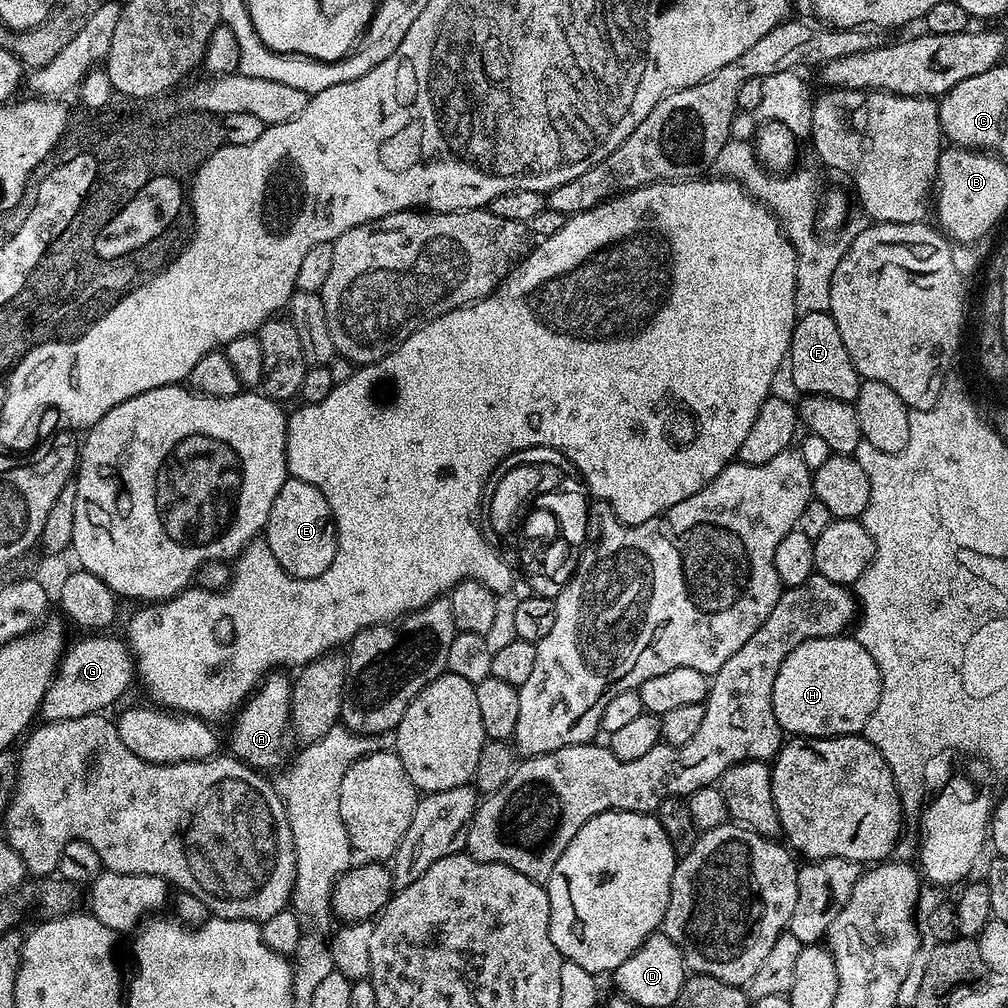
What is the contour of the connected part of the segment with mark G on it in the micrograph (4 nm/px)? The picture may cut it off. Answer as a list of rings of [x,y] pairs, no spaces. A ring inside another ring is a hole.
[[[88,634],[85,640],[65,651],[55,676],[40,703],[39,715],[45,721],[86,718],[103,713],[134,680],[134,661],[123,639],[112,634]]]

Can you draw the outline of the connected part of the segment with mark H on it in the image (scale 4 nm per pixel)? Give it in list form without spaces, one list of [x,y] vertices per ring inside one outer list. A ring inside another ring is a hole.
[[[848,634],[814,638],[802,642],[802,646],[794,646],[794,650],[786,654],[778,670],[778,678],[774,678],[774,718],[781,733],[791,734],[793,737],[854,736],[863,733],[866,722],[870,722],[870,714],[874,714],[874,709],[878,707],[881,694],[882,678],[878,662],[870,658],[866,646],[862,646],[859,640]]]

